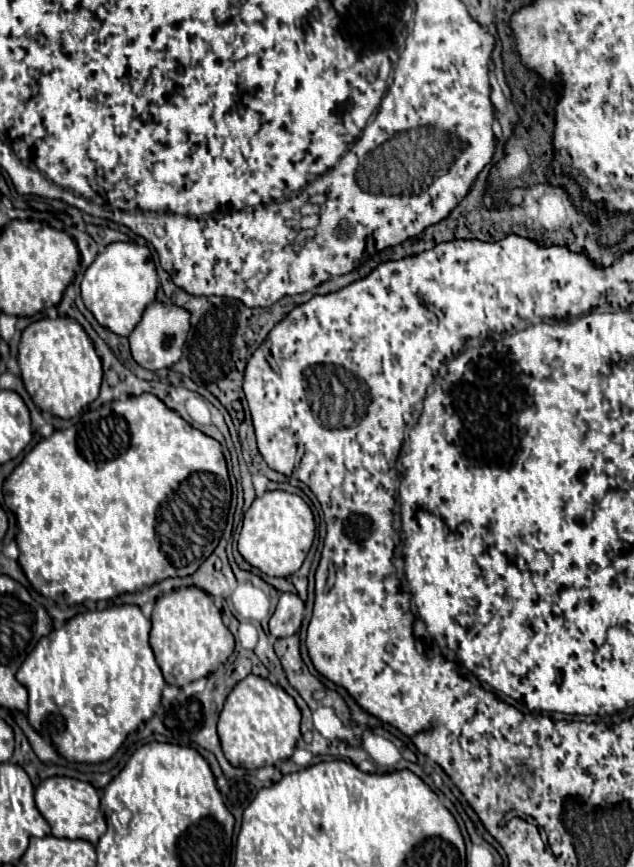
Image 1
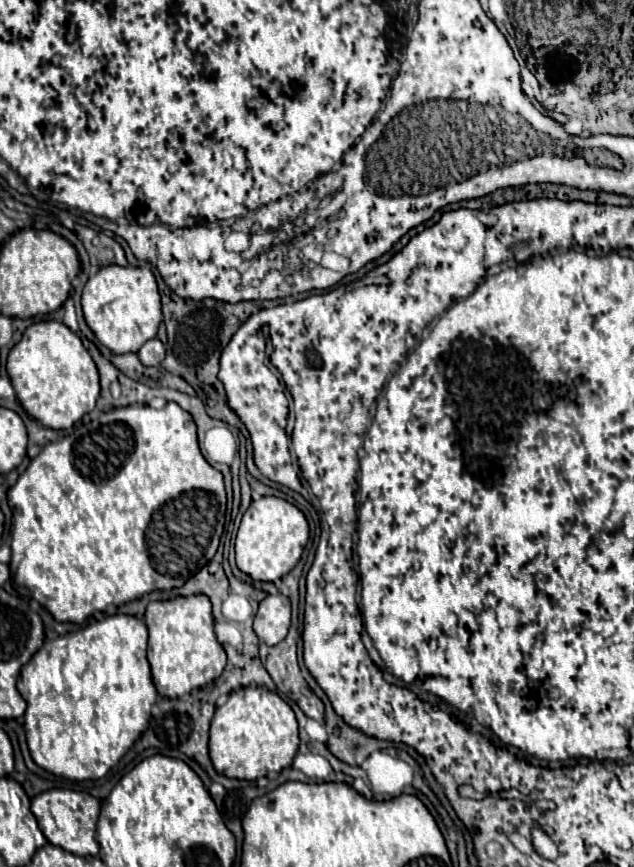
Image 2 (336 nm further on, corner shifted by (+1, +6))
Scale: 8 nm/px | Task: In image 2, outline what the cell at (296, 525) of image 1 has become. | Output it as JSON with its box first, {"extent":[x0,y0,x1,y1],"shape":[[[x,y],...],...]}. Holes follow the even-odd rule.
{"extent":[236,496,308,582],"shape":[[[274,496],[258,498],[244,512],[236,534],[236,566],[252,580],[276,582],[300,562],[308,532],[308,522],[296,506]]]}

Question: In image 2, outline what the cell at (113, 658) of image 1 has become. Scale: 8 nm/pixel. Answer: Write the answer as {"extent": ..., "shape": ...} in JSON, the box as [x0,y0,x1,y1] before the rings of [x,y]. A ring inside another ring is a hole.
{"extent":[18,614,156,780],"shape":[[[116,614],[116,616],[106,616],[98,622],[92,622],[76,632],[58,636],[54,640],[46,640],[44,646],[32,656],[32,660],[22,666],[20,678],[18,678],[18,692],[22,694],[22,698],[26,700],[28,708],[26,708],[26,722],[24,722],[24,730],[26,730],[26,738],[28,738],[28,748],[30,748],[30,756],[32,760],[44,768],[46,772],[66,778],[66,780],[100,780],[102,776],[106,776],[106,772],[118,764],[118,760],[132,748],[132,744],[136,742],[136,738],[148,728],[148,720],[150,720],[150,710],[156,702],[156,688],[152,684],[152,676],[150,676],[150,664],[146,660],[146,640],[148,640],[148,630],[146,624],[140,622],[134,616],[126,616],[126,614]]]}

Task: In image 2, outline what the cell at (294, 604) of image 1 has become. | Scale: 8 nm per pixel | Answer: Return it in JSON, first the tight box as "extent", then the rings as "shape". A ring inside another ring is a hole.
{"extent":[252,594,290,646],"shape":[[[282,594],[266,596],[258,606],[252,628],[256,636],[268,646],[282,642],[290,628],[290,600]]]}

